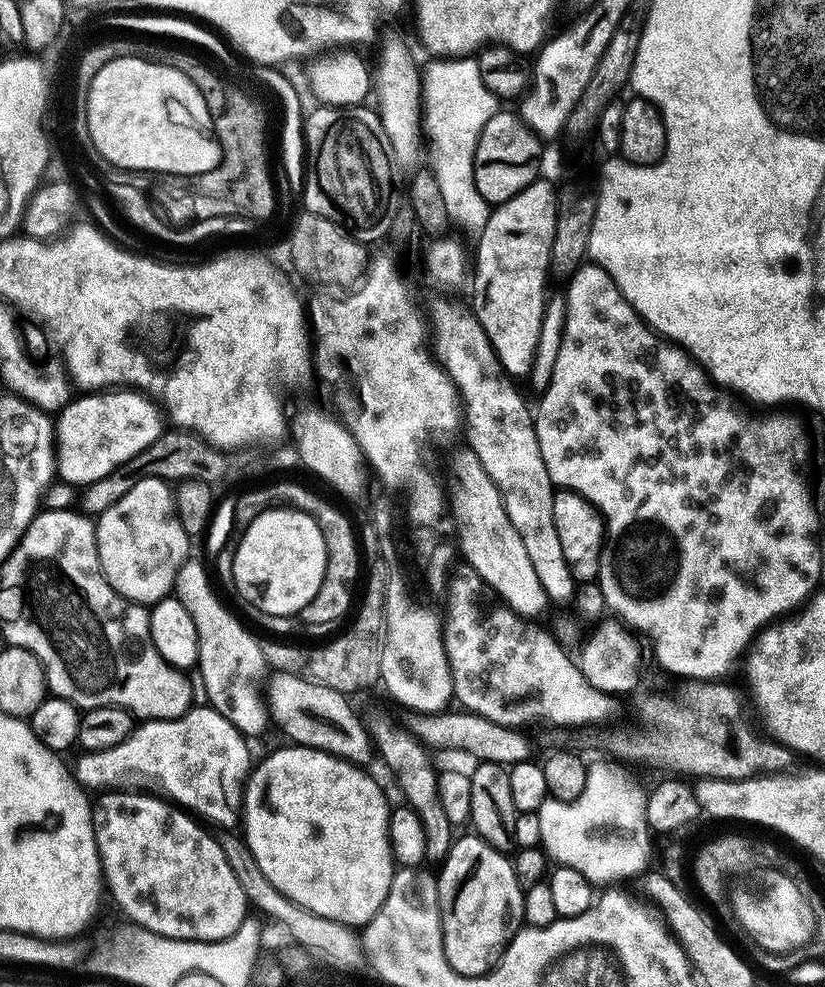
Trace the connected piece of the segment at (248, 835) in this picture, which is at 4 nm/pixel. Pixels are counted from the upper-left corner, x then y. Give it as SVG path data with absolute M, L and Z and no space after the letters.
M287 747L270 753L261 764L259 761L249 771L248 783L244 786L244 802L242 805L243 838L250 846L250 854L254 854L254 862L258 862L258 870L262 870L262 874L266 874L266 878L270 878L272 885L282 894L286 894L286 898L290 898L298 906L302 906L322 918L330 918L338 921L339 924L349 926L365 926L378 914L381 906L386 902L394 873L392 847L388 841L390 803L388 804L387 798L384 797L379 782L374 777L367 776L364 773L367 771L363 767L351 764L348 760L342 760L338 756L332 756L328 752L319 752L317 748Z

